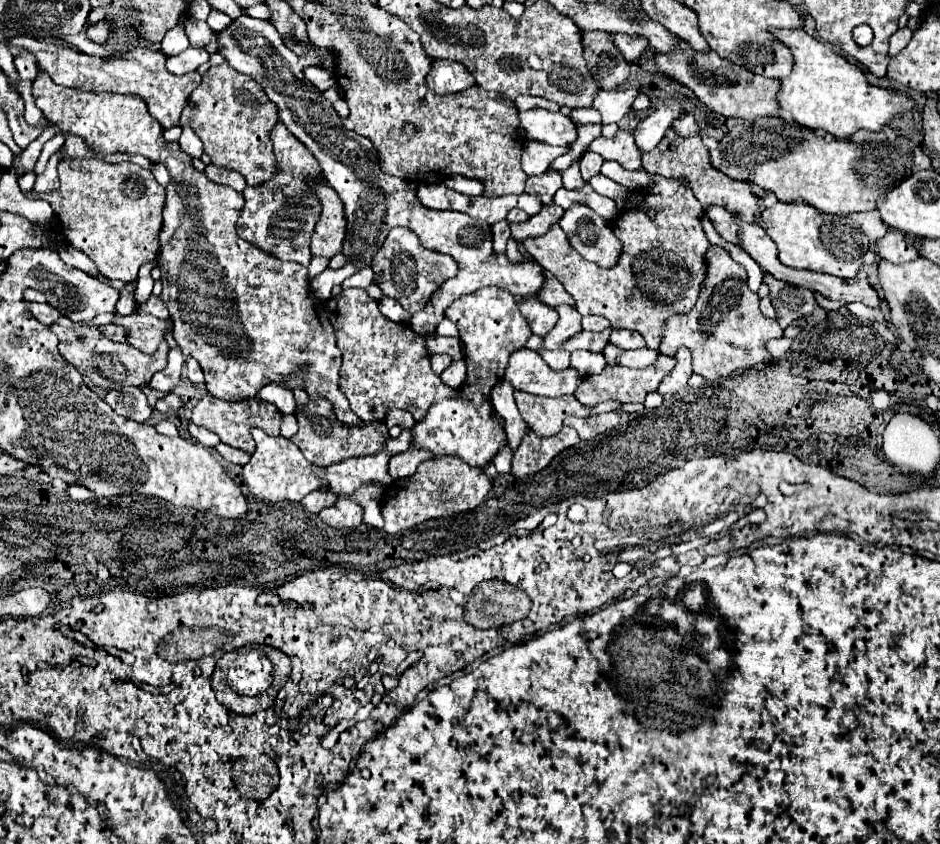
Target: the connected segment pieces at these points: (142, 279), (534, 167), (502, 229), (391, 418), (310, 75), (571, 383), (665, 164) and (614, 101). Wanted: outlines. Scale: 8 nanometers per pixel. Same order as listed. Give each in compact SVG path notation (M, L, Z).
M158 252L158 256L156 256L153 261L143 264L139 269L137 278L138 284L134 293L138 302L145 302L152 293L155 281L150 276L150 272L157 266L158 260L160 260L160 252Z
M528 140L522 154L522 168L526 170L526 174L542 174L566 150L568 148L564 146L550 146L546 142Z
M498 222L492 226L492 234L494 234L494 250L506 250L506 244L510 240L510 226L508 222Z
M390 410L384 422L388 426L400 426L400 428L412 428L416 424L412 414L408 414L406 410Z
M308 66L304 68L304 76L306 80L310 80L318 90L328 90L328 70L320 68L320 66Z
M520 348L510 356L504 380L508 380L516 390L540 396L564 396L574 394L582 376L571 367L561 372L548 370L548 364L538 352Z
M672 128L666 130L664 138L658 142L658 146L650 152L642 152L642 166L652 172L652 174L662 174L666 178L688 178L694 196L700 200L700 204L704 206L704 210L712 204L720 204L726 206L730 212L738 212L740 216L744 216L746 222L754 222L756 220L756 212L758 212L758 202L756 196L750 190L750 184L744 180L736 180L726 176L724 172L716 170L712 166L710 160L710 150L704 146L702 136L694 134L690 138L682 138L678 136Z
M600 90L594 102L594 108L602 114L602 124L622 120L636 96L638 96L638 90L616 90L616 92Z

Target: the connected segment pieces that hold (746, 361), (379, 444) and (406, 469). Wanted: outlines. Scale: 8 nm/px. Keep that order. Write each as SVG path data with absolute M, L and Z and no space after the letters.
M708 246L706 264L708 272L702 282L696 308L692 308L684 316L676 316L666 322L660 352L676 354L680 346L686 346L692 352L694 372L714 382L734 374L736 370L748 370L756 364L772 360L764 344L772 338L780 338L782 328L776 320L766 318L760 312L760 298L748 288L744 266L734 262L722 246Z
M316 398L304 406L298 406L296 420L298 420L298 432L290 440L302 450L304 458L316 466L330 466L352 456L378 454L390 438L388 426L384 422L374 420L374 422L362 422L358 426L348 426L340 422L334 414L332 402L326 398Z
M410 448L402 454L396 454L390 458L390 470L392 470L392 478L408 478L416 472L418 464L424 460L432 460L434 454L430 450L422 450L422 448Z

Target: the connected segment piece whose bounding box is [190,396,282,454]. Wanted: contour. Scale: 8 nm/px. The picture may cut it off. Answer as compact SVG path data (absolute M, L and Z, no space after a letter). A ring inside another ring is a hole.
M204 396L194 406L190 420L198 426L204 426L204 428L216 432L224 444L230 444L234 448L240 448L240 450L252 454L256 450L256 442L254 442L250 430L262 428L268 436L278 436L280 434L278 432L280 430L280 418L282 418L282 414L274 404L258 400L258 398L252 398L248 402L224 402L224 400L212 398L212 396Z

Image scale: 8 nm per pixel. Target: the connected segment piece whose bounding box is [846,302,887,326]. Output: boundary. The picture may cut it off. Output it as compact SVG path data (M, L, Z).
M861 302L849 303L846 307L853 315L857 317L870 322L878 322L878 324L884 324L884 326L887 325L886 320L878 308L871 308L862 304Z

